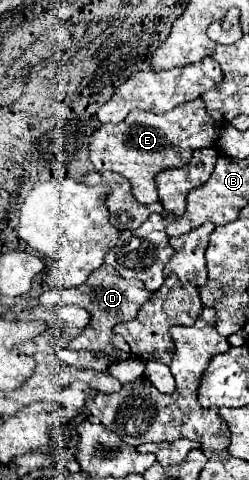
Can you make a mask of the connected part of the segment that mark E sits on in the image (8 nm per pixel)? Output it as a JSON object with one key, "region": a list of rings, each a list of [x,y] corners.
{"region":[[[194,99],[190,103],[184,103],[168,113],[162,115],[154,115],[154,113],[144,113],[144,111],[132,111],[128,113],[128,117],[118,123],[118,125],[102,125],[90,141],[90,161],[96,167],[98,173],[104,171],[114,171],[124,175],[130,183],[132,183],[132,193],[136,197],[138,203],[156,203],[158,201],[158,193],[156,193],[156,181],[154,177],[160,175],[164,169],[174,169],[180,165],[188,165],[188,161],[192,159],[192,153],[200,147],[214,147],[220,139],[220,127],[218,123],[208,115],[204,101],[202,99]]]}

